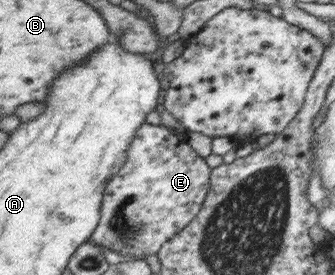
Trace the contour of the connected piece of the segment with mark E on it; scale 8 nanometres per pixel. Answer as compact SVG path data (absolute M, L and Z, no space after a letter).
M144 122L138 127L126 151L126 160L120 170L108 181L104 190L100 220L93 232L91 242L113 250L122 256L144 259L149 254L157 254L162 245L172 237L177 237L201 211L209 193L211 168L205 159L188 144L187 132L176 132L163 125Z

